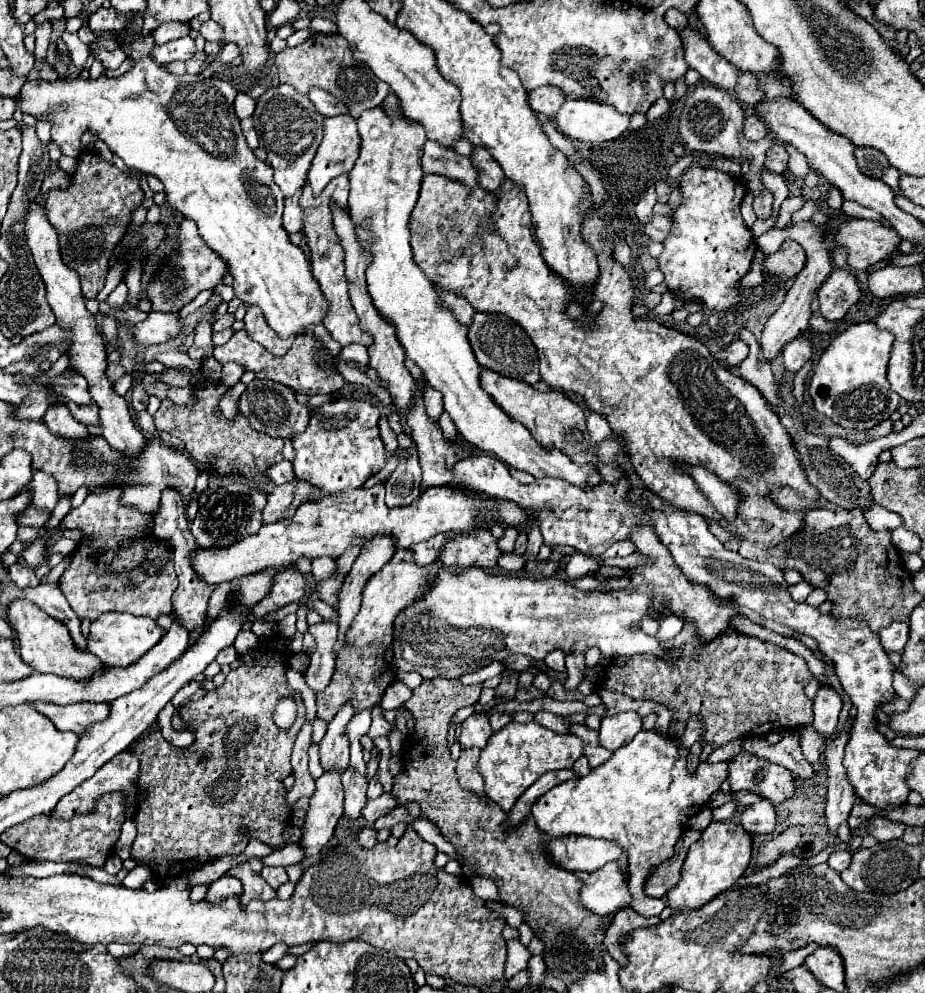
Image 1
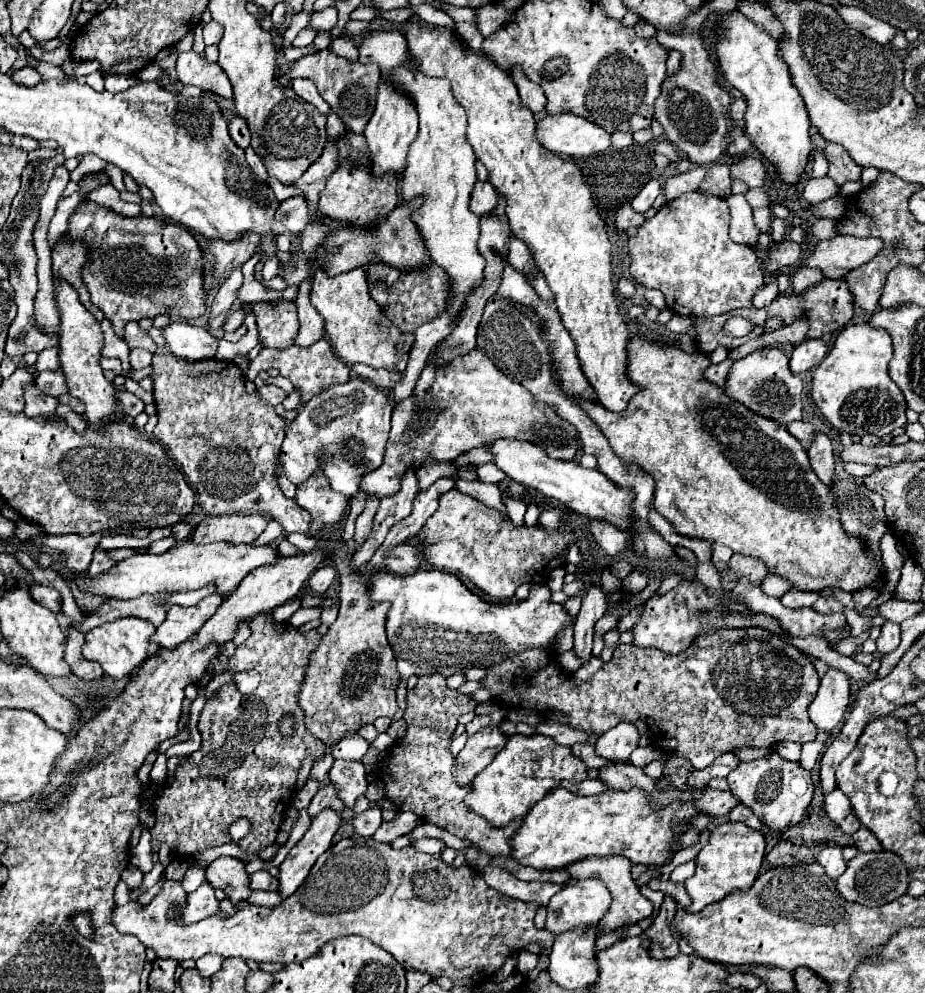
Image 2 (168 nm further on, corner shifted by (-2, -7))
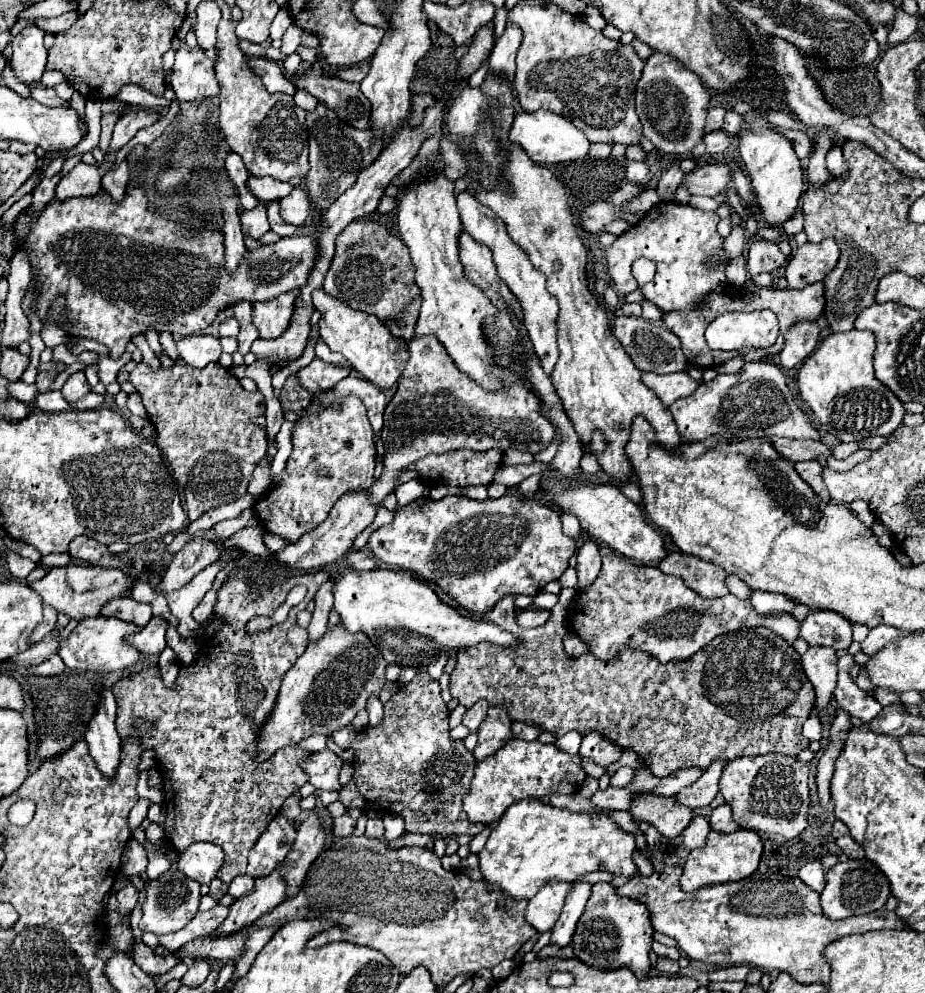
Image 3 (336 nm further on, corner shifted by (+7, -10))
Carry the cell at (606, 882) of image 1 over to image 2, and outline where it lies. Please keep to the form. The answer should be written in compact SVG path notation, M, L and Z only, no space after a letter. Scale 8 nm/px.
M576 880L564 886L546 904L546 930L558 936L564 930L596 926L608 912L608 906L610 892L600 880Z

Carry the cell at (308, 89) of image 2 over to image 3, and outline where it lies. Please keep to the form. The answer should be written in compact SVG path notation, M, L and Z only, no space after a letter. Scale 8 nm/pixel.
M251 57L251 67L255 69L255 73L261 77L265 89L269 93L287 93L287 95L295 95L295 85L293 81L281 71L279 63L267 59L267 57Z

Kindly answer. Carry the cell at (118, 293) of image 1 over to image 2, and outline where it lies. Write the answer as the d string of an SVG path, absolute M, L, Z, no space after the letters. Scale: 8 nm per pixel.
M136 322L126 324L126 342L130 348L146 348L152 354L156 352L156 344L154 340L148 336L148 332L144 332Z

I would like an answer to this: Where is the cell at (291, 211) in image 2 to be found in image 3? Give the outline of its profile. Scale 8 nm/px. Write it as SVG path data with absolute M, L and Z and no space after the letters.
M297 187L285 199L281 199L281 217L289 225L295 225L295 227L303 225L307 221L309 213L311 213L309 197L307 197L307 193L301 187Z

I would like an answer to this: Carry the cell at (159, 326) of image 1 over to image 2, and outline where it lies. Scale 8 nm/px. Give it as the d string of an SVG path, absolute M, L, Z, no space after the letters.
M172 322L164 330L166 348L182 360L204 360L216 356L218 338L212 336L208 330L186 324L186 322Z

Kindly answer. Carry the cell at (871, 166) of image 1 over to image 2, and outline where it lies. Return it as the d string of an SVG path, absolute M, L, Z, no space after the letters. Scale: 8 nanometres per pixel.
M826 142L824 146L824 156L830 164L830 170L828 170L828 176L834 178L840 186L848 180L860 180L860 174L862 174L862 168L852 162L852 158L842 150L842 146L836 146L832 142Z

